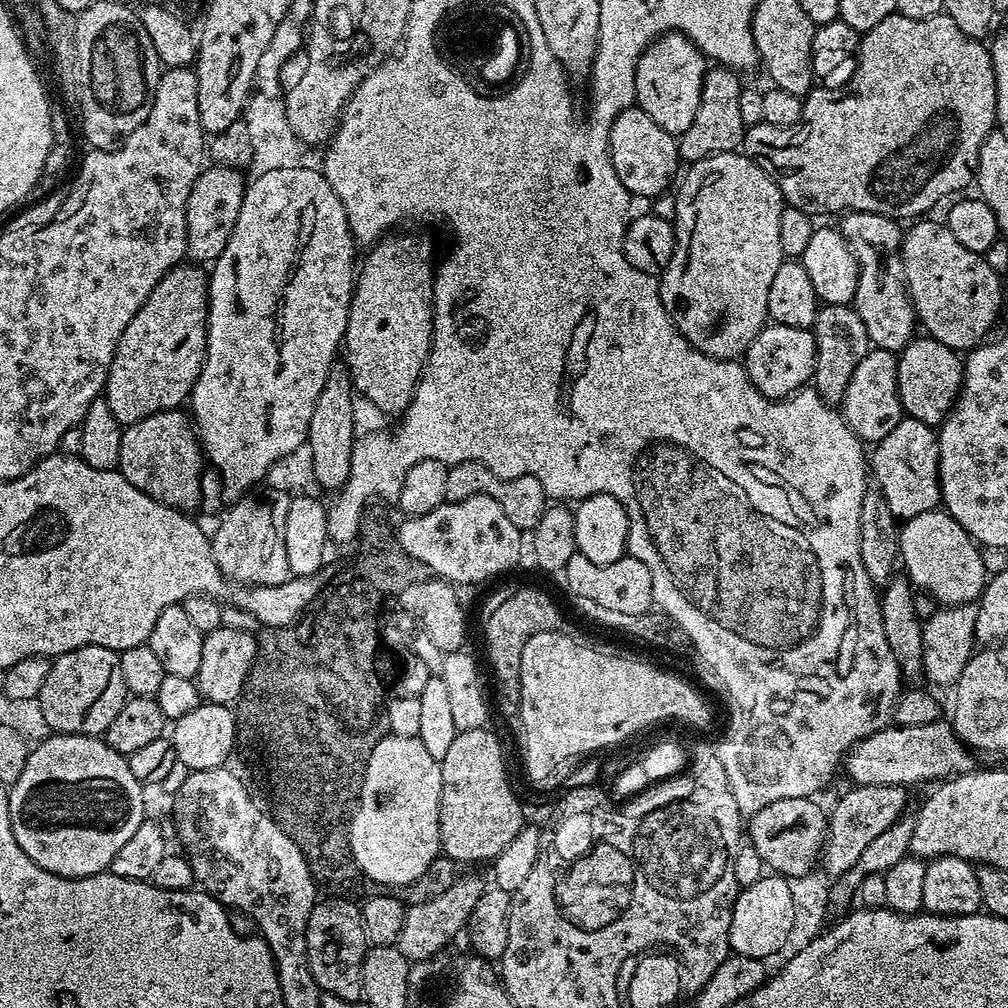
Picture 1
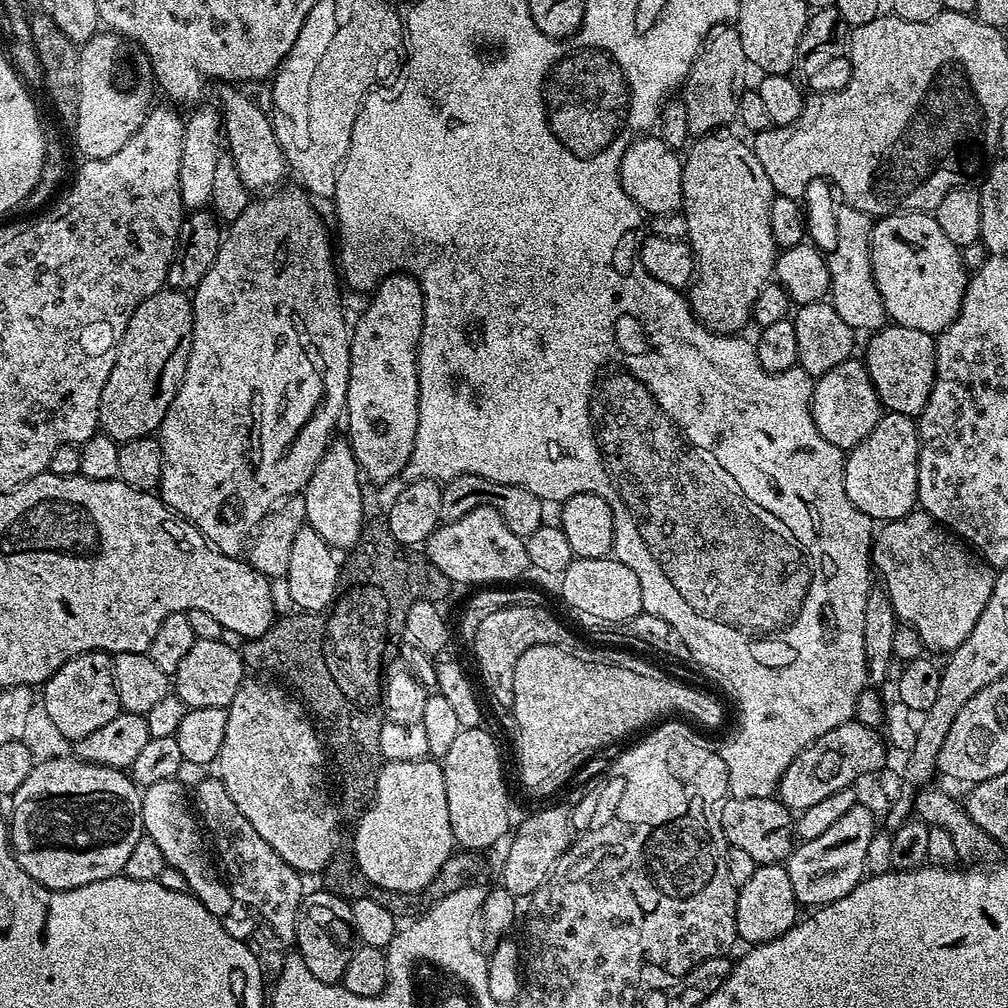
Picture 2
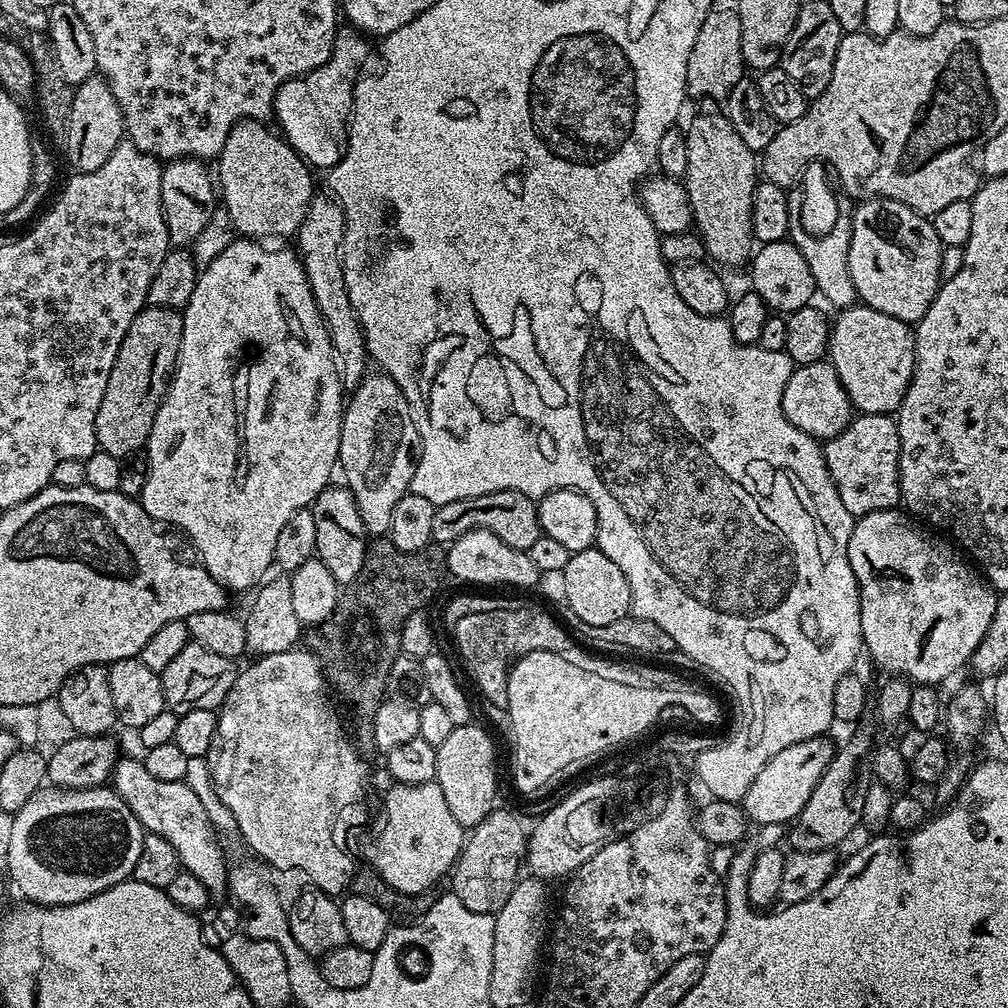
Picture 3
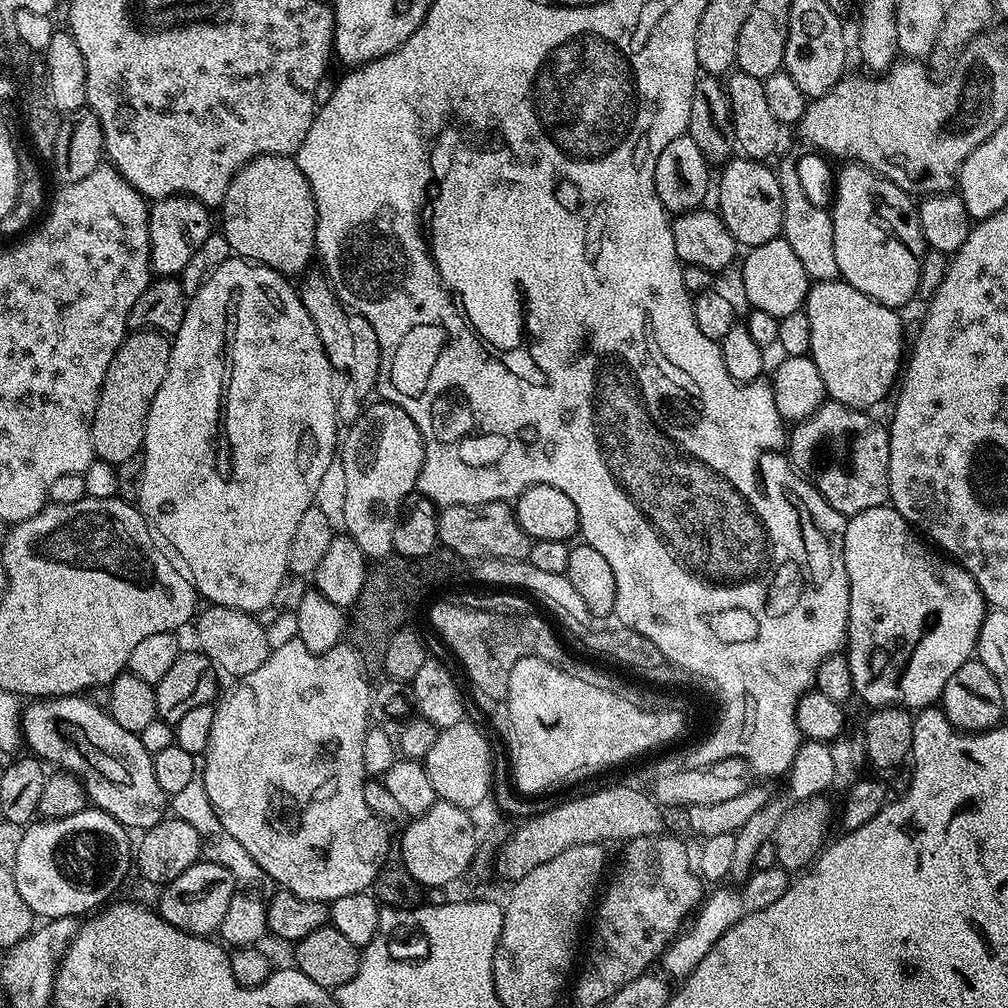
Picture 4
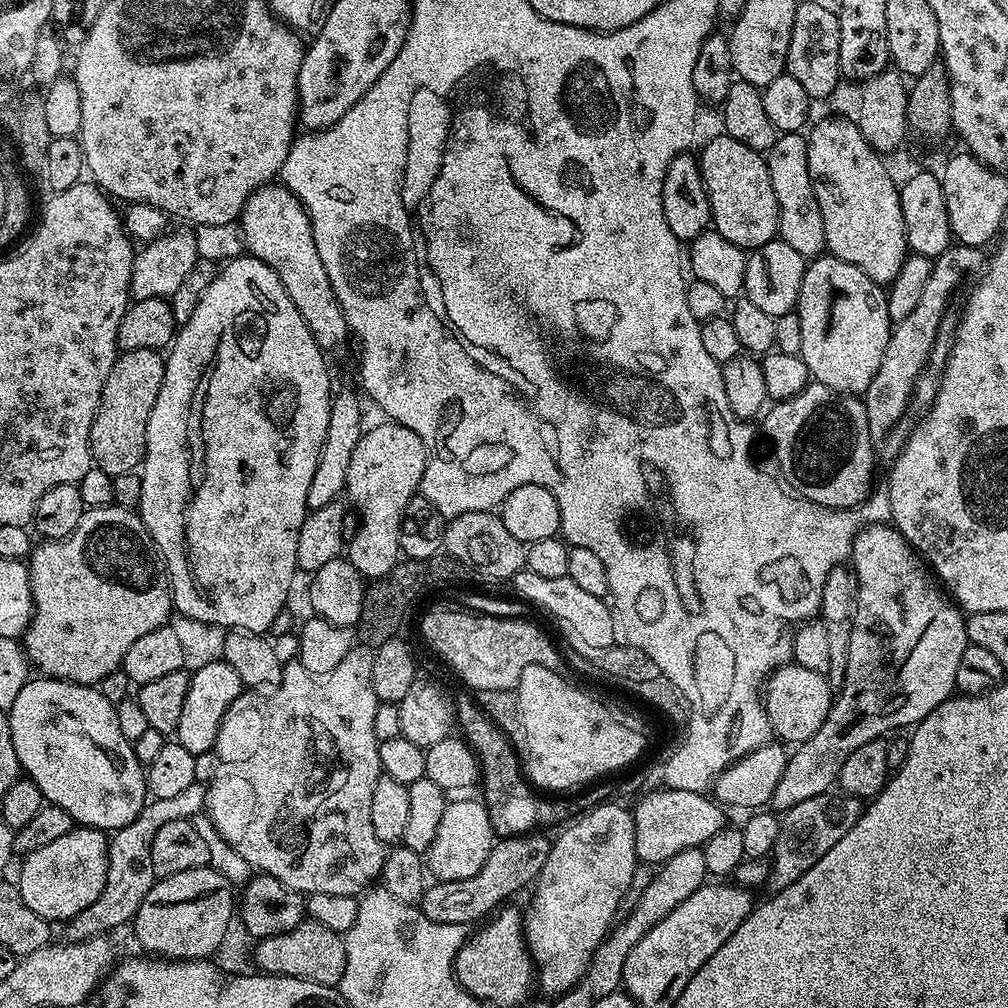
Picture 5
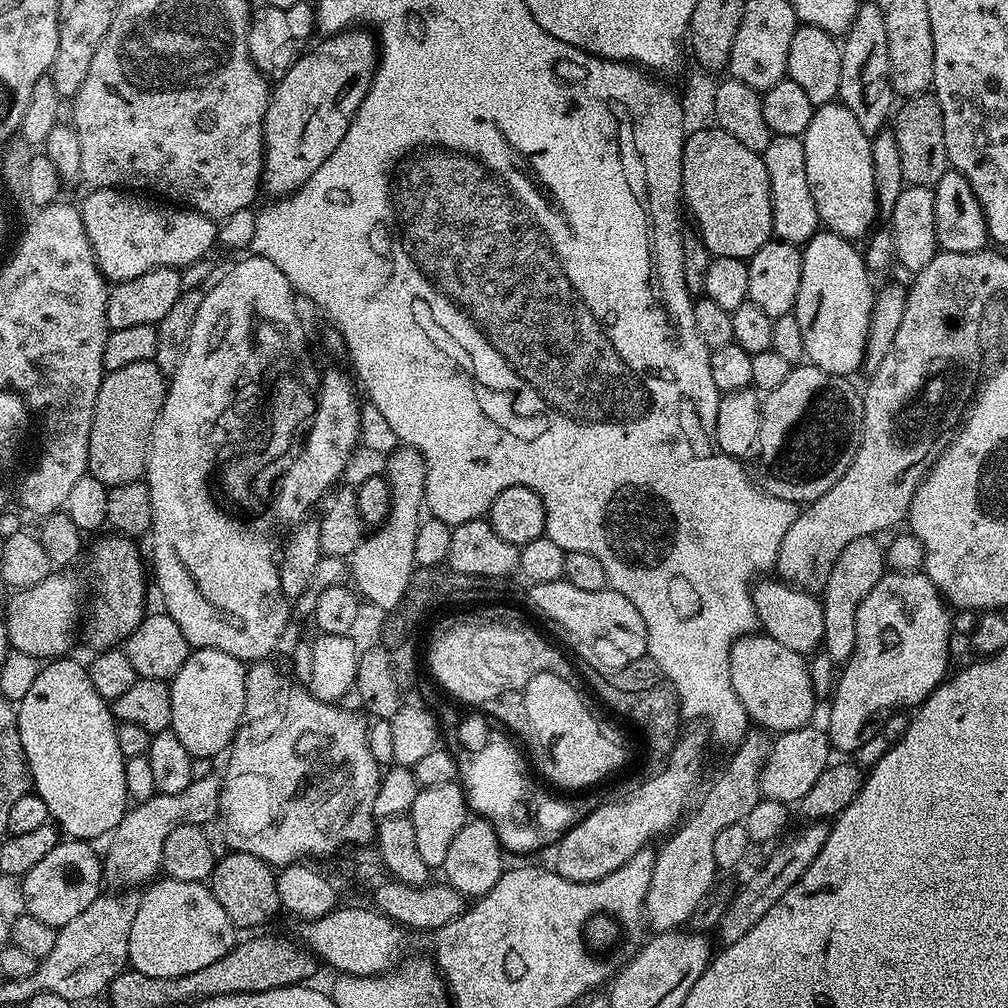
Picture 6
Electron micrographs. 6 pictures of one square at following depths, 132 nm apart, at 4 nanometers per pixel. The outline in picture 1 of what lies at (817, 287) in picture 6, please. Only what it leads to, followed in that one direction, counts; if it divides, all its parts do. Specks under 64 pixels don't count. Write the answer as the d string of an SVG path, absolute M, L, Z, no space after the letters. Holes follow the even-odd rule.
M914 338L899 353L898 366L898 394L907 415L913 416L918 422L939 426L944 417L956 402L960 393L960 384L964 381L964 365L957 349L946 346L942 342L931 338Z

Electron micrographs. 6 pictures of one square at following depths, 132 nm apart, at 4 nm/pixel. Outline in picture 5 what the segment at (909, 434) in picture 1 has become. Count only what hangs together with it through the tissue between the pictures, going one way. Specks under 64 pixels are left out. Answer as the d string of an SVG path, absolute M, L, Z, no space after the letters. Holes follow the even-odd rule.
M810 382L794 398L777 400L763 413L764 432L776 447L776 464L783 483L797 496L833 510L852 510L868 496L872 488L872 467L876 456L872 453L874 438L866 418L863 399L830 391L826 386Z

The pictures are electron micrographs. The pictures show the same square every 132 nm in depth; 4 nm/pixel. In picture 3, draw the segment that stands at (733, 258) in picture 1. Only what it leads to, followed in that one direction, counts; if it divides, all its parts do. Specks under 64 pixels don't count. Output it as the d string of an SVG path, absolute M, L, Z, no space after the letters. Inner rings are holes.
M719 111L716 112L694 117L692 125L686 128L687 161L686 174L682 178L682 183L690 198L694 228L700 241L704 243L705 253L709 257L713 256L711 259L717 265L740 264L744 259L744 263L749 259L754 248L752 207L758 183L758 156L748 149L746 142L742 142L742 138L738 138L738 130L730 126L728 117Z

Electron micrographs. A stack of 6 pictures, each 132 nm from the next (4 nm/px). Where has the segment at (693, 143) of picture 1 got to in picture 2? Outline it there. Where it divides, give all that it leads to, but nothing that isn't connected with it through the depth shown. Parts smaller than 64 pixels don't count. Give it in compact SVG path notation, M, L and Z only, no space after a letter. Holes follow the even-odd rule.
M719 24L706 34L698 54L682 85L682 102L686 106L686 118L690 118L692 136L699 138L724 130L731 120L737 119L736 111L740 95L746 90L744 79L750 73L746 50L742 50L742 38L735 25Z

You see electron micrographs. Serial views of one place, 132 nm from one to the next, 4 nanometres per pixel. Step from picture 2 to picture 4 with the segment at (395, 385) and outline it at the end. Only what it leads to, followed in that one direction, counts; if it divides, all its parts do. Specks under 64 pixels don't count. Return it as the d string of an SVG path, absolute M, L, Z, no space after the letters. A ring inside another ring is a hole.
M377 399L376 404L369 403L360 417L347 429L348 437L343 437L338 448L338 468L344 471L344 528L343 531L362 550L369 561L379 562L391 555L394 526L400 519L404 501L408 495L417 491L420 483L420 471L424 461L424 439L418 426L396 404Z

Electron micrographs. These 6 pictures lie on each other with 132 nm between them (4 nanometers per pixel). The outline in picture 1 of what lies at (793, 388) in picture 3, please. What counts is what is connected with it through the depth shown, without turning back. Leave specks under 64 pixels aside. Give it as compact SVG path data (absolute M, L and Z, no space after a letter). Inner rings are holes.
M869 347L866 358L858 362L854 375L850 378L850 386L846 386L846 394L842 401L842 415L850 426L850 430L865 445L875 446L879 440L886 438L894 426L904 419L906 413L898 394L897 353Z

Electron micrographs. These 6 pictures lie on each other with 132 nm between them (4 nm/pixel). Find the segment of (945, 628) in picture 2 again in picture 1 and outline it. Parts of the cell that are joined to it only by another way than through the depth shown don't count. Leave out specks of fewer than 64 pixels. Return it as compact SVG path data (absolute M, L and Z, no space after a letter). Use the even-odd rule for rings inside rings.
M943 510L918 514L918 518L903 521L900 528L898 560L904 563L903 575L913 589L930 593L940 606L979 601L986 583L983 554L981 545Z

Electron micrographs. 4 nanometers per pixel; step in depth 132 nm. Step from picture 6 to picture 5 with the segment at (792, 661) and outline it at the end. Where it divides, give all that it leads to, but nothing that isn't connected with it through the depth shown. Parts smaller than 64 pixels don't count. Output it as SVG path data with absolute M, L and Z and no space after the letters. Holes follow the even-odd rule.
M795 662L784 664L774 669L762 685L764 709L768 715L768 727L776 732L781 741L795 746L806 742L806 738L822 730L826 714L830 714L834 693L828 685L825 674L806 670Z

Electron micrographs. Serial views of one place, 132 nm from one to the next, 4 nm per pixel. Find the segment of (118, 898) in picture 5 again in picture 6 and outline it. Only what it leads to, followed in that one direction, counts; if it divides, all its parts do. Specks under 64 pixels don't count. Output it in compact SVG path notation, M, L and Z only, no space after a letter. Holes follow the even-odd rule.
M197 775L190 782L190 786L186 786L186 790L180 791L179 794L157 794L149 800L133 803L107 841L108 857L105 855L102 860L102 872L107 883L109 880L112 883L109 885L112 886L147 885L161 871L162 846L166 846L166 837L177 826L183 824L208 826L211 820L217 819L220 811L221 787L222 780L219 775Z

